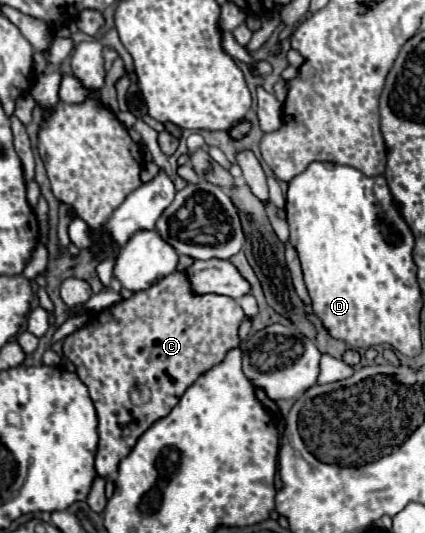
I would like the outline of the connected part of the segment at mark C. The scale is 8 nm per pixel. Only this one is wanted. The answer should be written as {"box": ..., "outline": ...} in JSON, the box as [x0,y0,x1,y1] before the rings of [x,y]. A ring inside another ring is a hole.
{"box":[63,271,245,479],"outline":[[[175,271],[175,273],[167,275],[167,277],[163,277],[161,281],[153,283],[149,289],[135,293],[131,299],[125,299],[125,301],[117,303],[117,305],[111,305],[111,307],[105,309],[105,311],[93,313],[91,319],[89,319],[89,323],[87,323],[85,327],[81,327],[79,331],[75,331],[75,333],[71,333],[69,337],[65,337],[65,341],[63,341],[63,355],[77,367],[77,375],[79,375],[79,379],[87,385],[89,395],[91,395],[91,399],[93,399],[93,405],[95,405],[95,409],[97,409],[97,419],[99,419],[99,427],[97,427],[97,431],[99,431],[99,445],[97,445],[97,457],[95,457],[95,471],[97,471],[99,477],[107,479],[109,473],[115,473],[117,467],[119,467],[119,463],[121,463],[121,459],[125,459],[125,457],[131,453],[131,449],[133,449],[133,445],[137,443],[137,439],[139,439],[155,421],[159,421],[161,417],[167,417],[167,415],[171,413],[171,409],[179,403],[177,393],[185,393],[185,391],[197,381],[199,375],[203,375],[203,373],[207,373],[211,367],[219,365],[219,363],[225,359],[225,355],[227,355],[233,347],[239,345],[237,329],[239,329],[239,325],[241,325],[243,319],[245,319],[243,309],[237,305],[235,299],[225,297],[225,295],[213,295],[213,293],[209,293],[209,295],[193,295],[191,289],[189,289],[189,281],[187,281],[185,273]],[[131,397],[141,397],[141,405],[135,405],[135,403],[131,401]]]}

